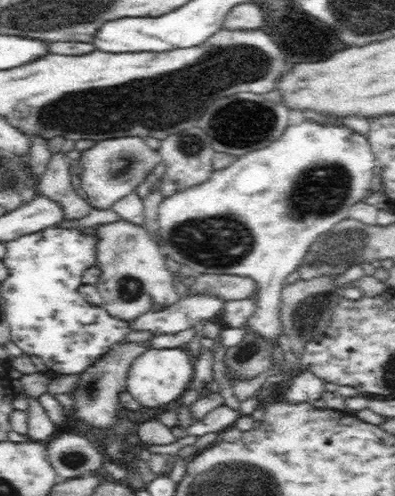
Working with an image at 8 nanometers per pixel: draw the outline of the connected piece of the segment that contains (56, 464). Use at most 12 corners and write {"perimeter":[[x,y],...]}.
{"perimeter":[[64,431],[46,442],[60,480],[92,475],[110,457]]}

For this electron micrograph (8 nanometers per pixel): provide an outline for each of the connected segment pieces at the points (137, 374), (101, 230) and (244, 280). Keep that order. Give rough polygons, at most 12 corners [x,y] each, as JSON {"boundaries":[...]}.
{"boundaries":[[[184,348],[148,349],[130,365],[127,391],[141,406],[174,402],[194,359]],[[98,225],[102,308],[133,321],[181,300],[142,225]],[[195,275],[192,294],[215,294],[224,301],[256,295],[253,278]]]}

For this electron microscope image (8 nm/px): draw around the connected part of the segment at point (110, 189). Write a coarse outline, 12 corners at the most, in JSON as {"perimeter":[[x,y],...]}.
{"perimeter":[[143,137],[97,141],[78,160],[87,202],[110,210],[162,156]]}

